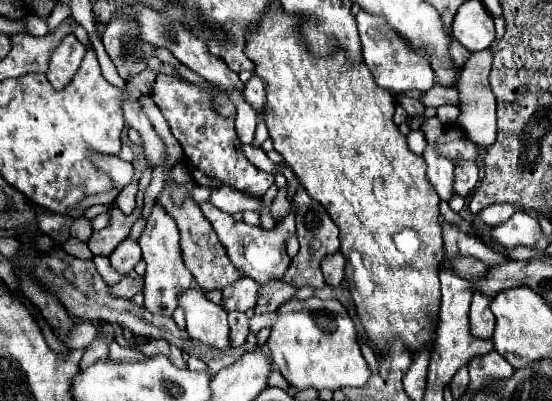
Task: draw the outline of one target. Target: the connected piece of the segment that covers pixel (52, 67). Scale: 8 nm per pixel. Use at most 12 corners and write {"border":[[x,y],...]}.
{"border":[[65,36],[53,50],[47,80],[63,90],[79,70],[85,46]]}

